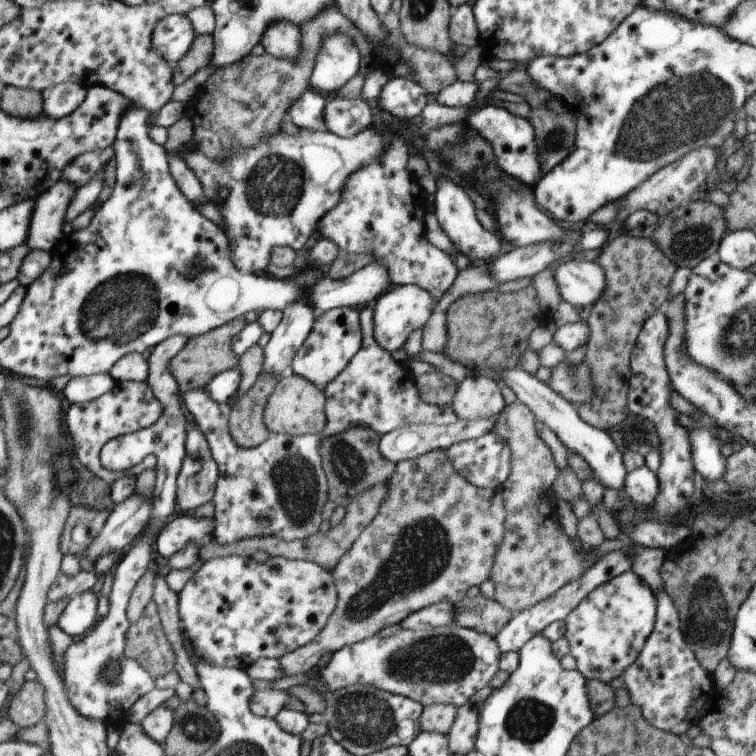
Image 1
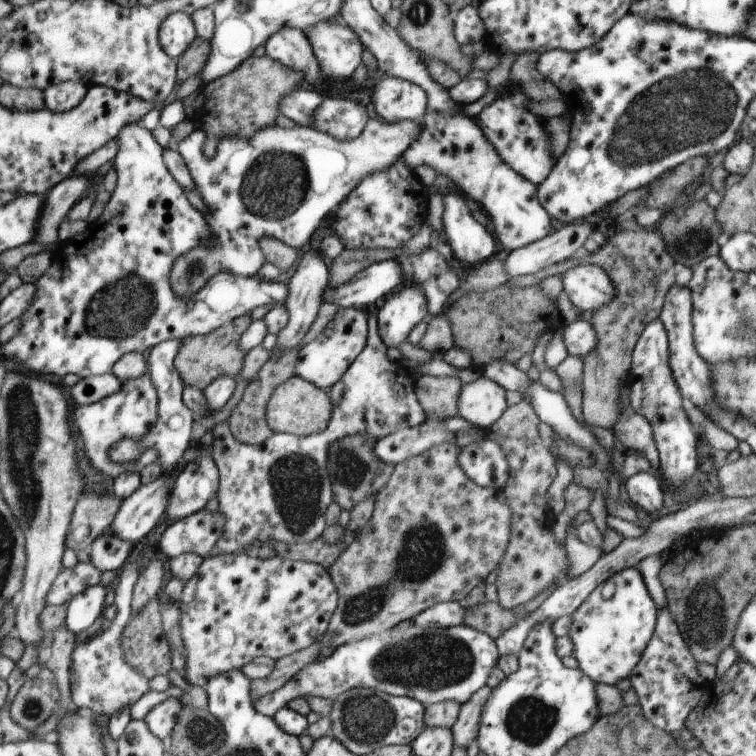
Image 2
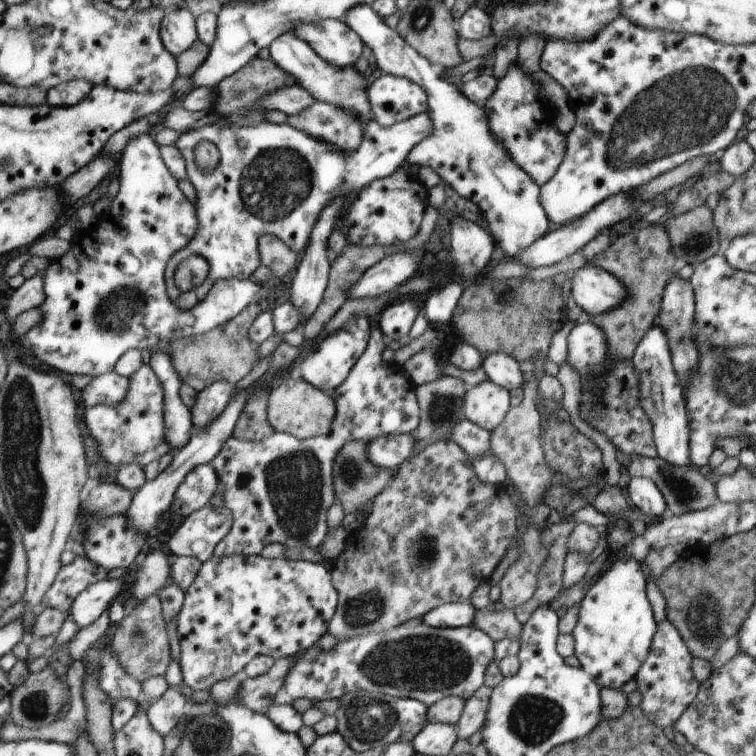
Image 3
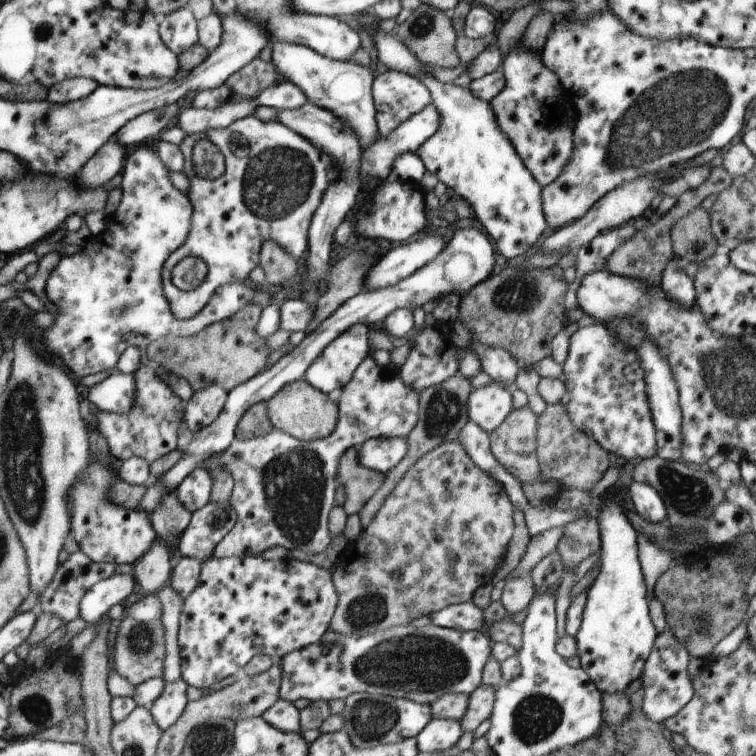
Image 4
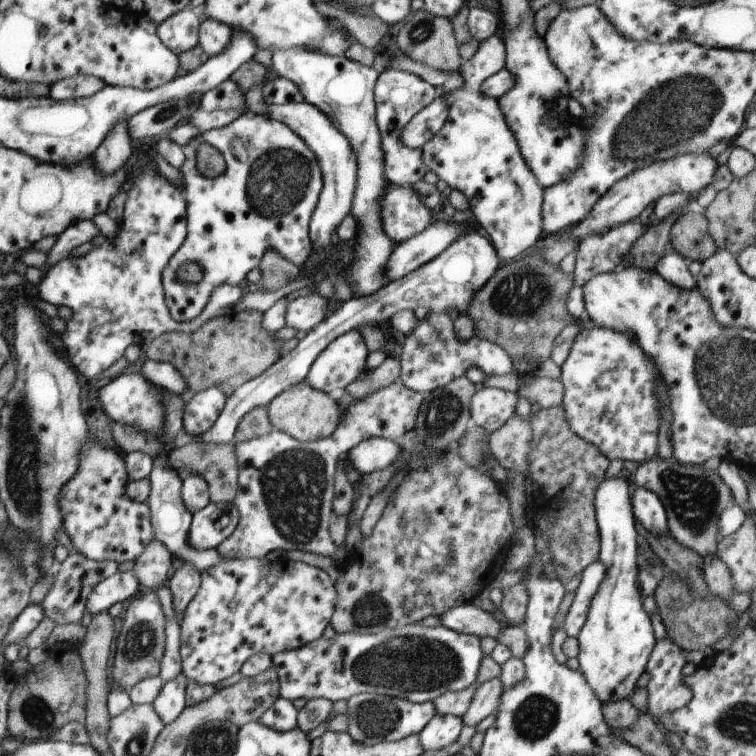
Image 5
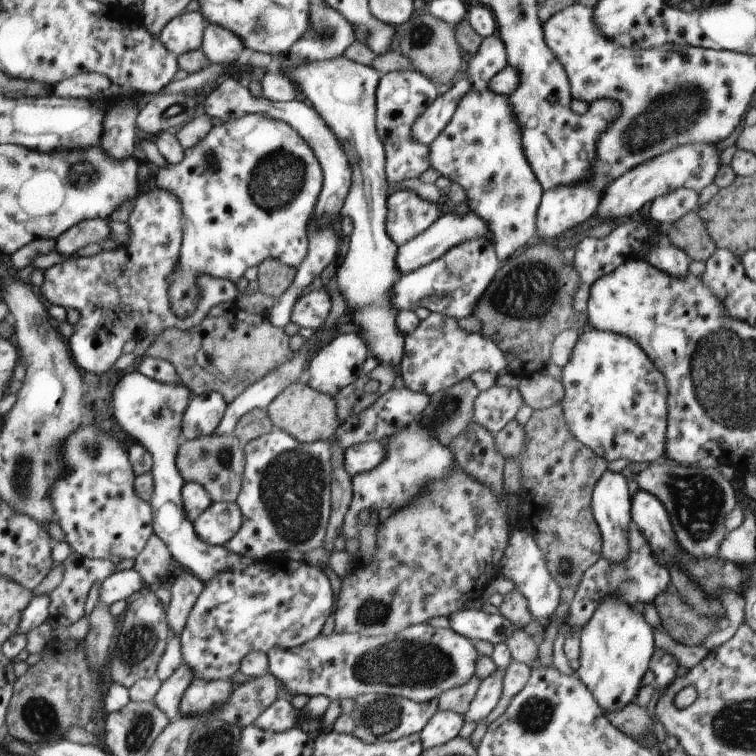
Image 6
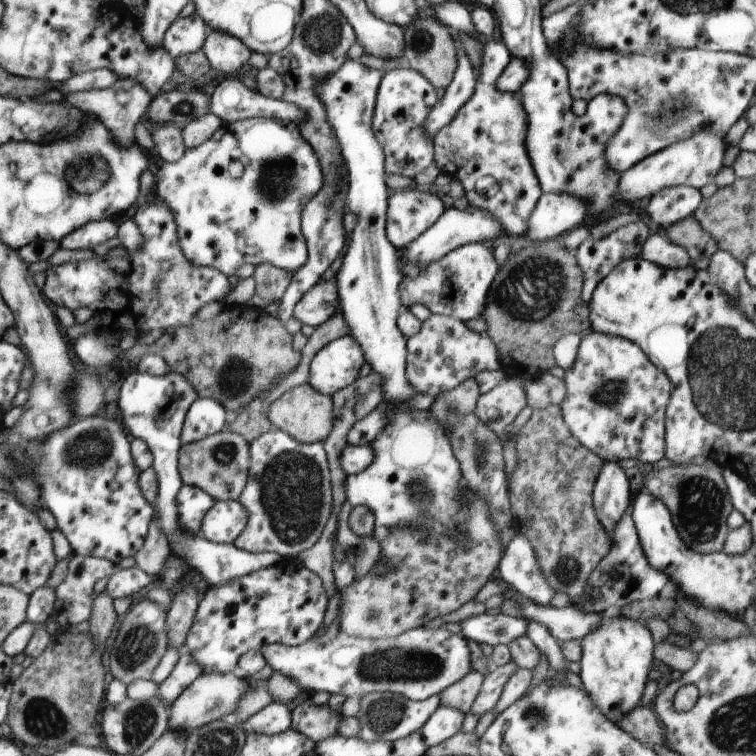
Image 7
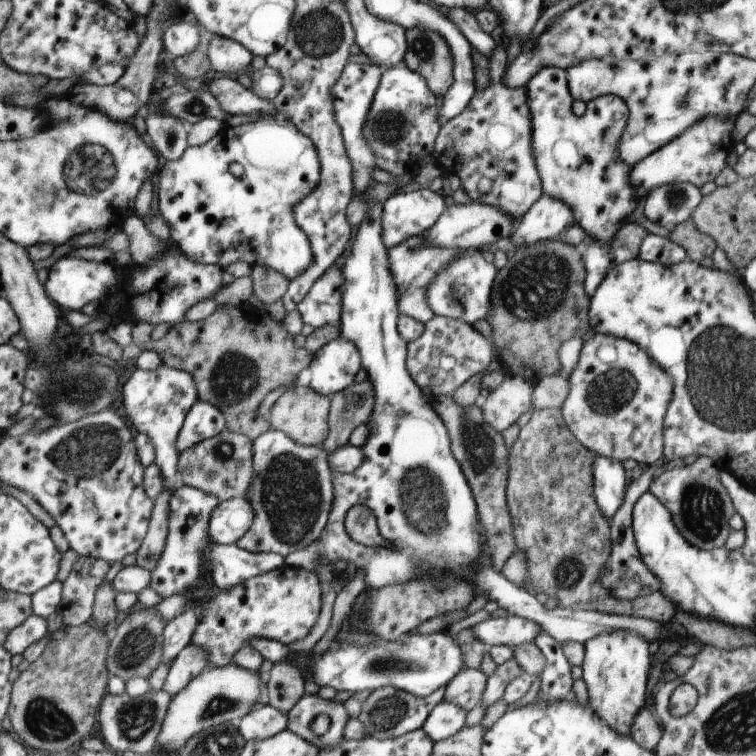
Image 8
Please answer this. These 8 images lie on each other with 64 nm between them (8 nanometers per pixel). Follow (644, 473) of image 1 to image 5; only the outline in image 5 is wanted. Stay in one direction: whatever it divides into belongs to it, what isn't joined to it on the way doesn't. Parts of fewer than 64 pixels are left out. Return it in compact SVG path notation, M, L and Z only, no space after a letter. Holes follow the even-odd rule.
M638 487L631 498L633 517L653 535L669 534L669 524L663 502L651 490Z

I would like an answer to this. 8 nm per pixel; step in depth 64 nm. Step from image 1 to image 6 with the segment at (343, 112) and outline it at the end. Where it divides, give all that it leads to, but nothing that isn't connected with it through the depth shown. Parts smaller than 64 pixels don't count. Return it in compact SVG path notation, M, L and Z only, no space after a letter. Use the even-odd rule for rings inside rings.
M227 79L224 82L219 82L218 87L210 93L206 100L204 112L206 115L218 117L223 121L233 121L242 118L244 115L262 114L289 124L308 143L320 166L322 166L322 172L324 172L323 187L314 210L317 223L319 225L334 224L340 220L339 212L350 190L352 169L348 164L348 159L344 156L345 150L342 150L338 137L312 105L296 100L288 102L271 101L264 95L256 97L240 81Z

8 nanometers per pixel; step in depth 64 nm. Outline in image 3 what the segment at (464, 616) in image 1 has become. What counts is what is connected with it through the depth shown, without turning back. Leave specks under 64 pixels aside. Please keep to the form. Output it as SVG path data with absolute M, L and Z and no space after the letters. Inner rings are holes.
M491 605L484 610L477 610L474 628L483 630L497 643L502 639L518 639L523 631L521 624L514 615L512 609L504 609L501 612L489 611Z

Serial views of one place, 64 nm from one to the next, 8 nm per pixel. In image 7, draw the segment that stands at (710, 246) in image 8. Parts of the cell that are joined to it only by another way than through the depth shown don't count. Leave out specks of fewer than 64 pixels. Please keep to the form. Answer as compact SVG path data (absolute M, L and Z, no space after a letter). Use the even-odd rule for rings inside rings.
M694 216L673 224L667 229L667 235L670 242L687 250L692 263L702 260L704 256L711 258L718 249L714 237L701 227Z

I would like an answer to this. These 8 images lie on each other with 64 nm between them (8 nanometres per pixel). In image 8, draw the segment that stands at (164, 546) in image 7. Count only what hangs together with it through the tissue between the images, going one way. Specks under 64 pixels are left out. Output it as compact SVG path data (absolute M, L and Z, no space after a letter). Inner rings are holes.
M163 489L159 497L153 502L147 533L140 548L136 551L136 564L150 572L154 570L166 544L169 531L169 502L172 495L170 491Z

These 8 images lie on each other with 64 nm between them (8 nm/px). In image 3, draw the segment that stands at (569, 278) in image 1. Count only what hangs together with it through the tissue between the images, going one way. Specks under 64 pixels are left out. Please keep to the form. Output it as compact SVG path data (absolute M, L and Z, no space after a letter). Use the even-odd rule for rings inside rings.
M584 265L573 273L571 295L590 316L608 313L629 296L627 286L603 268Z

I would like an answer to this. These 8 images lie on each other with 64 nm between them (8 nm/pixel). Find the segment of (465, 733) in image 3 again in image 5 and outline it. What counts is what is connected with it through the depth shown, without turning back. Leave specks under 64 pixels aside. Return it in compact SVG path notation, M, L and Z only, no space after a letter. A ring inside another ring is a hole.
M499 676L478 685L462 717L463 723L468 726L479 725L489 714L496 712L502 695L503 684Z

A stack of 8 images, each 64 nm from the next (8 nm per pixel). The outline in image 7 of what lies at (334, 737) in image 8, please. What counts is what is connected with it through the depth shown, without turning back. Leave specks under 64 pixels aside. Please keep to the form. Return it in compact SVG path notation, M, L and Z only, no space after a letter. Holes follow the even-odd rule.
M309 697L292 707L290 726L317 743L338 735L338 727L343 718L341 709L332 710L328 703L314 704Z

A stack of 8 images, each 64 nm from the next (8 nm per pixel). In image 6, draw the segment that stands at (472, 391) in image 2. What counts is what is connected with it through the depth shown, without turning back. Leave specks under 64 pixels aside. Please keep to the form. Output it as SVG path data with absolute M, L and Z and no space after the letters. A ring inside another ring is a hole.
M494 385L479 392L472 420L495 435L514 419L523 404L525 402L518 388Z

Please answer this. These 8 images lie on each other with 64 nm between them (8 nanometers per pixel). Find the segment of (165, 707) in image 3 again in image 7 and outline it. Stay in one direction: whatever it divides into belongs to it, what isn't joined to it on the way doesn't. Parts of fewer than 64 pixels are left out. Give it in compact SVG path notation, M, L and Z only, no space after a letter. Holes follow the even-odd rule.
M186 646L179 650L179 660L171 674L159 685L158 696L167 704L178 698L179 694L200 674L202 667L191 659Z

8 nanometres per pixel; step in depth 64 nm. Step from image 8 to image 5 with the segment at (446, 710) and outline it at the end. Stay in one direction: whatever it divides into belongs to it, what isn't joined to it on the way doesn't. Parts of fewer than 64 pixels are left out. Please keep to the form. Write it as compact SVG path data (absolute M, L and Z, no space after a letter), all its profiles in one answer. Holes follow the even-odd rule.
M436 713L418 734L423 750L438 750L456 742L464 725L460 717Z

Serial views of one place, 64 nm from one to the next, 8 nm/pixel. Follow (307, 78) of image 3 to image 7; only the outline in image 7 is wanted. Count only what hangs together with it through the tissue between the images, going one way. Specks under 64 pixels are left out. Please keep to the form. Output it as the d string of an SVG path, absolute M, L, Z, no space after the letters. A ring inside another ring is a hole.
M348 58L330 78L319 79L315 83L315 93L327 108L327 121L338 139L347 166L349 178L347 187L349 191L346 195L343 214L350 211L357 216L358 220L358 224L353 228L348 252L346 252L344 260L342 260L343 264L336 275L339 306L346 321L346 326L349 326L348 335L353 336L362 347L365 362L370 364L372 372L381 376L383 394L381 402L392 405L393 401L401 401L402 403L409 401L418 392L406 376L407 338L401 333L397 325L397 318L403 305L398 290L403 274L400 274L400 268L398 268L398 249L390 244L389 238L386 236L387 204L391 191L384 181L385 156L372 128L375 100L383 73L384 71L366 67L359 60L355 61Z

